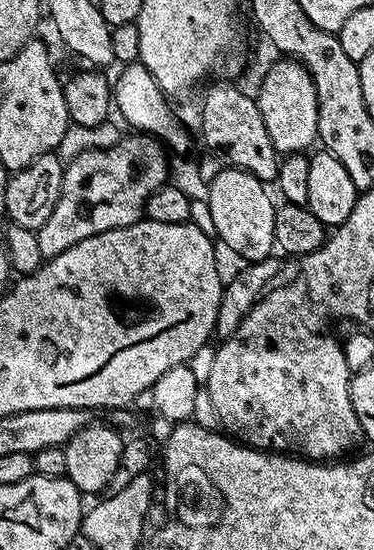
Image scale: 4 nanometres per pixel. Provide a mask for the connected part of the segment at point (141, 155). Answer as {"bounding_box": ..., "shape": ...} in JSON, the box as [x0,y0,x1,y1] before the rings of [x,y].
{"bounding_box":[36,134,170,258],"shape":[[[128,134],[122,140],[114,142],[110,148],[94,146],[86,152],[80,152],[75,159],[65,164],[63,186],[59,202],[55,202],[55,210],[51,210],[51,218],[36,233],[39,238],[39,250],[42,257],[48,258],[63,254],[71,246],[83,242],[83,238],[91,238],[95,234],[103,234],[107,230],[126,228],[137,223],[145,215],[145,203],[155,190],[159,190],[170,179],[169,160],[166,145],[148,134]]]}

